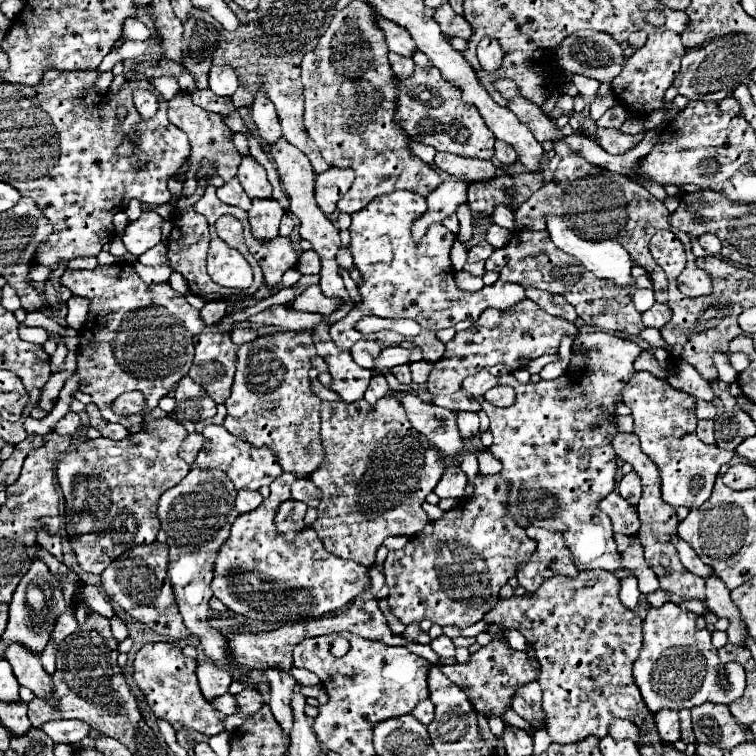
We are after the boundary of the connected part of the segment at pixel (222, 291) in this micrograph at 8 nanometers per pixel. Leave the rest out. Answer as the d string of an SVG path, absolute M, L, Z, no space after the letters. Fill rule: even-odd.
M190 208L188 212L174 212L172 220L174 220L174 226L172 226L172 232L170 232L170 236L168 236L170 268L172 268L174 272L180 272L180 274L186 278L186 282L188 282L188 286L190 286L190 292L201 297L203 297L204 293L205 295L217 295L222 298L235 295L235 291L240 292L240 290L214 284L207 273L206 260L211 236L206 218L202 218L202 214L198 214L194 208Z

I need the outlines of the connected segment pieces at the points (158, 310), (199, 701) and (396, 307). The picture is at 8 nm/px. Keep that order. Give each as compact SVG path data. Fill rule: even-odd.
M122 260L122 262L116 262L116 264L110 264L110 266L96 266L94 270L64 270L60 282L62 282L64 286L68 286L72 294L76 294L76 296L86 296L86 298L92 300L92 306L90 306L90 312L88 312L88 320L86 320L82 332L80 332L80 348L78 348L78 372L80 372L80 378L82 378L82 380L80 380L80 390L92 396L92 402L100 408L100 414L102 414L108 422L118 422L118 424L122 424L124 428L132 428L132 426L136 426L136 424L142 424L142 422L144 422L144 414L148 414L154 406L158 406L158 400L160 400L162 396L166 396L166 394L176 386L176 382L180 382L180 378L184 378L184 376L188 374L188 370L190 370L190 366L192 366L192 358L194 358L194 336L200 334L200 332L206 328L204 320L200 318L200 312L198 312L196 308L192 308L192 306L186 302L186 298L184 298L182 294L178 294L176 290L172 290L172 286L170 286L168 282L154 284L154 286L142 282L142 278L138 278L134 266L132 266L130 262L124 262L124 260ZM128 390L140 390L140 392L146 396L146 400L148 400L148 408L146 408L142 414L138 414L138 416L118 416L118 414L114 414L114 412L110 410L112 400L114 400L116 396L120 396L122 392L128 392Z
M170 642L144 644L134 658L134 682L144 692L152 712L158 718L170 722L174 730L188 728L188 730L202 732L206 736L214 736L224 730L222 726L224 714L218 712L206 698L202 698L194 668L196 668L196 660L184 656L180 648Z
M396 190L390 194L382 194L374 198L366 208L352 214L350 226L350 250L354 256L354 264L362 274L362 282L358 284L362 296L362 308L350 310L342 322L336 322L330 328L330 338L336 346L352 348L358 340L378 340L398 344L406 340L394 332L376 332L362 334L354 326L362 316L382 316L382 318L412 318L422 326L422 332L416 338L408 338L412 344L424 350L424 360L440 360L444 356L444 344L436 340L436 332L440 328L450 328L460 320L478 320L478 316L486 308L510 310L522 302L524 288L518 284L498 280L492 286L484 286L478 292L462 292L454 284L454 272L450 264L450 248L456 236L444 226L434 224L428 228L420 242L414 242L410 236L410 224L416 216L426 210L426 200L420 194L408 190Z

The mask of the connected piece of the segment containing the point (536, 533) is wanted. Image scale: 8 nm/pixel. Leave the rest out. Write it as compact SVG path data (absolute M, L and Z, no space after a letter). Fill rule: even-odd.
M530 526L526 532L530 538L538 542L538 548L532 554L532 558L526 564L522 564L516 572L516 578L526 592L536 592L538 586L552 576L578 576L574 560L558 532L548 532L544 528L534 526Z

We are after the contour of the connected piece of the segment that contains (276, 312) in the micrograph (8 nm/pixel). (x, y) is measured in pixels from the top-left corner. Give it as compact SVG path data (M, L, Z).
M272 306L256 316L249 317L250 322L262 324L262 326L276 326L280 330L292 330L292 332L302 332L302 330L314 330L314 326L324 322L322 314L306 314L298 312L290 306Z

